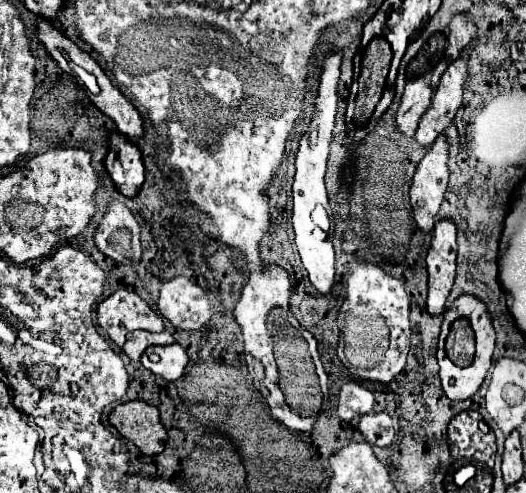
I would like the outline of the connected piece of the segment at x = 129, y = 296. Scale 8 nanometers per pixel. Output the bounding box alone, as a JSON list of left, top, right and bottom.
[98,290,164,346]

